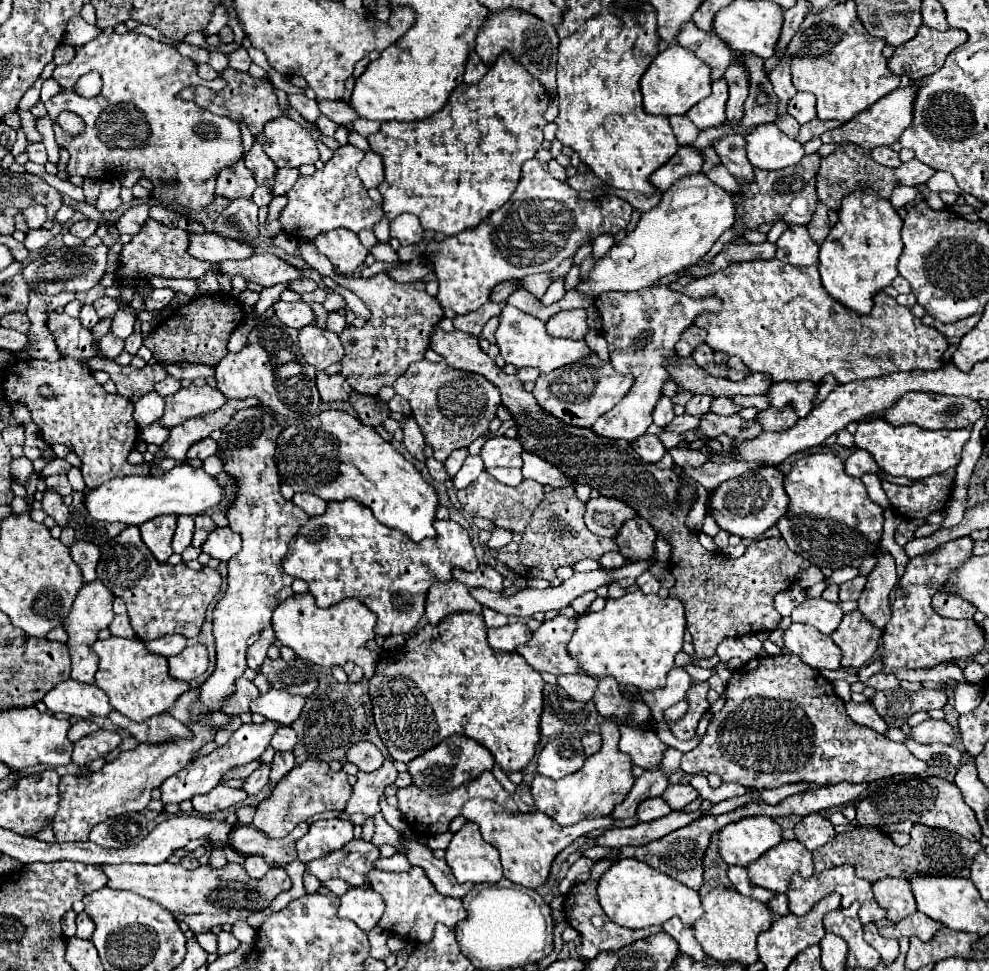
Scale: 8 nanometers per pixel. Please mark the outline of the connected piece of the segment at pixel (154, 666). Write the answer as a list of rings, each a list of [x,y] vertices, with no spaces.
[[[110,636],[108,640],[96,640],[92,644],[92,650],[100,656],[96,684],[108,694],[112,708],[132,718],[134,722],[144,722],[150,716],[168,712],[168,708],[174,706],[178,696],[190,690],[188,682],[174,680],[168,674],[168,662],[164,656],[148,652],[144,642],[138,638],[130,640]]]

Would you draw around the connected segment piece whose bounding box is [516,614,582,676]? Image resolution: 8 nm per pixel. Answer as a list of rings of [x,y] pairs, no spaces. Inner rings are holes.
[[[558,614],[556,618],[542,622],[532,632],[532,638],[524,646],[518,646],[516,652],[524,656],[524,660],[536,672],[550,672],[554,676],[578,674],[582,670],[566,650],[574,632],[576,632],[576,618]]]

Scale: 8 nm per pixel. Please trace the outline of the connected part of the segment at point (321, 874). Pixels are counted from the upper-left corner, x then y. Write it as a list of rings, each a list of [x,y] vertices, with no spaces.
[[[354,838],[342,850],[332,852],[326,858],[312,860],[308,870],[320,880],[342,878],[352,886],[364,886],[366,874],[374,868],[374,862],[380,858],[380,848],[362,838]]]

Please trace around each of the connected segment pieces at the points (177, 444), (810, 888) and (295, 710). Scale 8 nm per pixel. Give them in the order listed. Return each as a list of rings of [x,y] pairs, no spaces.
[[[256,398],[226,400],[226,404],[222,408],[218,408],[216,412],[196,416],[184,424],[172,428],[170,438],[162,444],[162,450],[168,454],[168,458],[186,460],[186,452],[194,442],[210,436],[212,430],[222,430],[238,410],[244,410],[250,406],[260,406],[260,402],[256,402]]]
[[[842,864],[842,866],[834,866],[830,870],[822,870],[820,874],[814,874],[812,878],[802,878],[800,874],[792,874],[790,878],[790,884],[788,884],[788,910],[790,914],[796,914],[796,916],[802,916],[806,914],[818,900],[822,900],[824,896],[832,894],[832,892],[838,892],[842,896],[842,906],[848,908],[854,900],[858,900],[862,906],[860,906],[860,922],[862,924],[868,924],[868,922],[878,922],[882,918],[886,918],[886,912],[876,904],[874,900],[874,894],[872,894],[872,884],[868,880],[862,880],[856,876],[856,872],[852,870],[852,866],[848,864]]]
[[[272,688],[268,694],[262,694],[250,702],[250,712],[262,714],[268,720],[280,722],[284,726],[292,726],[304,708],[304,702],[304,696],[292,696],[286,690]]]

